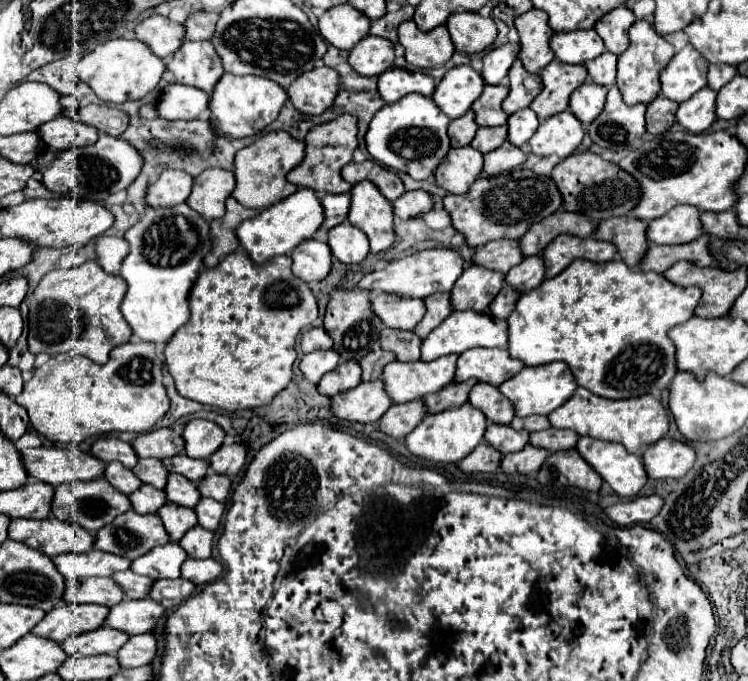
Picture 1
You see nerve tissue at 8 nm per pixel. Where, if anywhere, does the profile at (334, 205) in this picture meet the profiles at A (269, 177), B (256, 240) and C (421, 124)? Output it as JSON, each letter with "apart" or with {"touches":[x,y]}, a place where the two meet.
{"A":"apart","B":{"touches":[322,211]},"C":"apart"}

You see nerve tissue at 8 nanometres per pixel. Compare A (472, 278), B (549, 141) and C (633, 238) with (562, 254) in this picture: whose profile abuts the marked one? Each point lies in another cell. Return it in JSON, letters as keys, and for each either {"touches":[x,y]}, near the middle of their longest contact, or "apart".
{"A":"apart","B":"apart","C":{"touches":[609,242]}}

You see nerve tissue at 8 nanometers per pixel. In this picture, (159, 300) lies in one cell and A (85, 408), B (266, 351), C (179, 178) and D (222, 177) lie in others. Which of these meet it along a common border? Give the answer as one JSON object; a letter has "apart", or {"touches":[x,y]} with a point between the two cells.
{"A":{"touches":[147,341]},"B":{"touches":[188,308]},"C":{"touches":[165,207]},"D":{"touches":[197,213]}}

